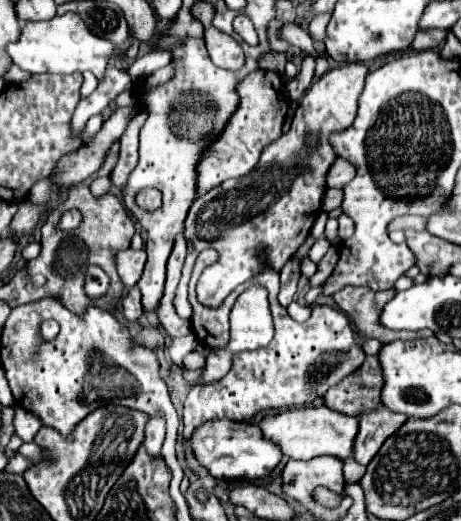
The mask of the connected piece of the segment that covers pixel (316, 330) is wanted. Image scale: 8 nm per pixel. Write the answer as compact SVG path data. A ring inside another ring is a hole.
M266 268L262 274L258 274L254 280L248 280L246 284L248 286L260 284L268 290L268 302L270 302L274 330L276 330L274 338L264 348L250 350L250 352L238 352L238 356L234 356L234 364L232 364L230 372L224 378L220 378L218 382L190 390L190 394L184 402L184 418L182 418L184 420L184 448L188 448L188 438L194 432L194 428L198 428L198 424L204 424L206 420L228 418L234 422L242 422L242 420L256 416L258 412L266 414L270 410L286 410L286 408L310 404L316 398L322 398L330 386L338 384L342 378L346 378L350 372L354 372L364 362L362 340L354 332L348 316L342 310L332 308L332 306L314 306L312 316L304 324L298 324L288 316L288 312L276 300L278 284L280 284L278 272L274 272L272 268Z

